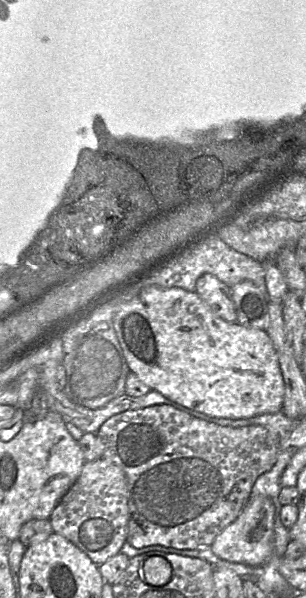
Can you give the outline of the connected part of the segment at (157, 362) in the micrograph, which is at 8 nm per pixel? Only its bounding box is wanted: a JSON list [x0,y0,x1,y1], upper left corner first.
[113,287,285,419]

